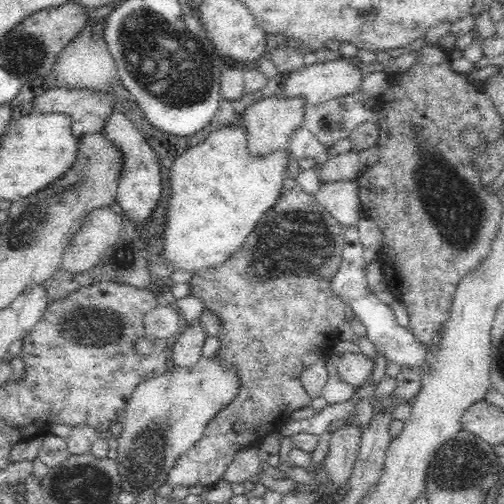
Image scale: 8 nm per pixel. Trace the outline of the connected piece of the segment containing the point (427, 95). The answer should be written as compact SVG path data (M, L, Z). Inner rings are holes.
M427 48L419 52L416 65L406 70L404 73L398 73L389 76L389 87L387 91L380 95L380 98L376 100L375 111L378 113L378 124L380 128L380 138L378 142L379 157L372 166L364 169L356 180L357 197L362 210L362 216L369 218L369 220L375 224L382 233L384 250L386 250L386 256L384 256L384 283L388 290L396 297L397 300L402 302L404 310L408 314L408 326L406 331L414 341L422 344L426 344L434 330L442 324L442 321L448 320L448 310L451 308L453 298L457 292L460 278L463 278L469 271L472 271L476 266L480 265L482 258L485 257L490 243L493 241L495 232L498 230L498 225L501 219L502 203L496 196L488 194L486 187L482 187L478 184L475 174L469 168L469 159L467 151L461 142L461 135L464 130L470 127L471 130L482 132L482 136L486 138L496 138L496 135L502 133L503 122L500 120L497 110L490 95L486 95L478 91L476 85L470 85L466 83L466 78L450 71L449 55L447 50L441 50L434 48Z

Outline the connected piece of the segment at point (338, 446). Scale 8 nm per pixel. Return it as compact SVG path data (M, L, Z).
M350 422L331 434L329 451L324 460L330 491L338 490L348 478L361 443L363 429L363 425Z

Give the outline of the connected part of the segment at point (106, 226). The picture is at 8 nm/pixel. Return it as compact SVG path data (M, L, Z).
M110 207L92 210L84 217L80 230L74 233L70 244L64 252L61 265L72 273L84 273L96 266L104 258L104 254L110 246L116 244L118 236L122 234L121 216Z

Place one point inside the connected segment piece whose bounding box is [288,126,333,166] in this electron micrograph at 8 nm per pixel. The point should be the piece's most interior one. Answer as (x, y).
(304, 145)

